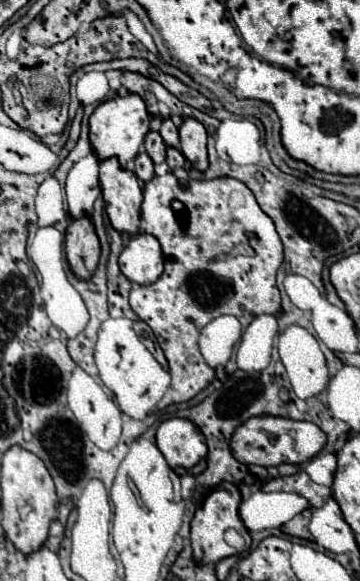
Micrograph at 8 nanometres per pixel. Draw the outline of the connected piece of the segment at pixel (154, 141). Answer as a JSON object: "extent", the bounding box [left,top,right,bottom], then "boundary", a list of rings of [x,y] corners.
{"extent":[144,131,166,163],"boundary":[[[150,131],[150,133],[146,135],[144,147],[146,147],[146,153],[150,155],[150,159],[152,159],[154,163],[162,163],[162,161],[166,159],[166,145],[164,145],[160,133]]]}

